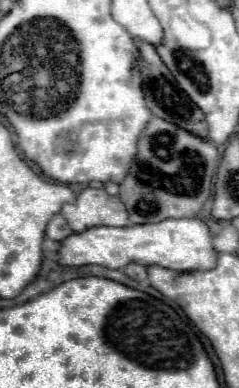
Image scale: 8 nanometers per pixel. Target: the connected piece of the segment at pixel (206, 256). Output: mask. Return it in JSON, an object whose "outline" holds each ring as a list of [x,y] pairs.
{"outline":[[[164,219],[160,223],[130,225],[130,227],[92,227],[82,233],[72,233],[60,241],[58,263],[66,267],[102,265],[108,269],[122,269],[128,263],[160,265],[174,271],[212,269],[216,265],[216,251],[212,247],[212,235],[200,219]]]}

